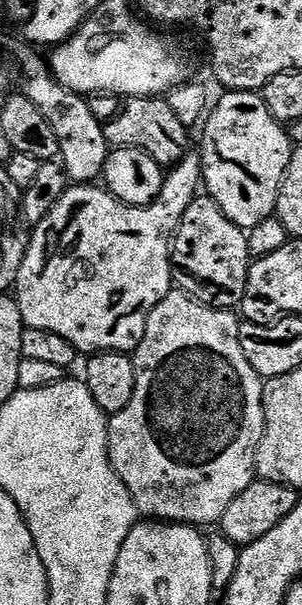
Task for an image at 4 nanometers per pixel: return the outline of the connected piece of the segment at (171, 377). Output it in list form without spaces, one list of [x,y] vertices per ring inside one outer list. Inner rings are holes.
[[[171,291],[169,295],[148,315],[148,323],[144,331],[144,339],[134,350],[134,366],[136,367],[136,391],[132,391],[132,403],[124,407],[124,411],[113,414],[109,418],[110,427],[110,462],[116,471],[116,475],[128,487],[128,491],[134,500],[135,510],[143,518],[177,523],[180,525],[193,525],[195,527],[207,527],[213,523],[221,522],[224,511],[228,511],[228,503],[236,499],[247,489],[251,481],[256,477],[254,457],[258,454],[258,444],[264,435],[266,420],[264,419],[264,407],[262,406],[263,378],[244,359],[244,351],[240,347],[238,338],[238,326],[240,317],[237,312],[229,309],[213,309],[211,305],[201,305],[187,293]]]

